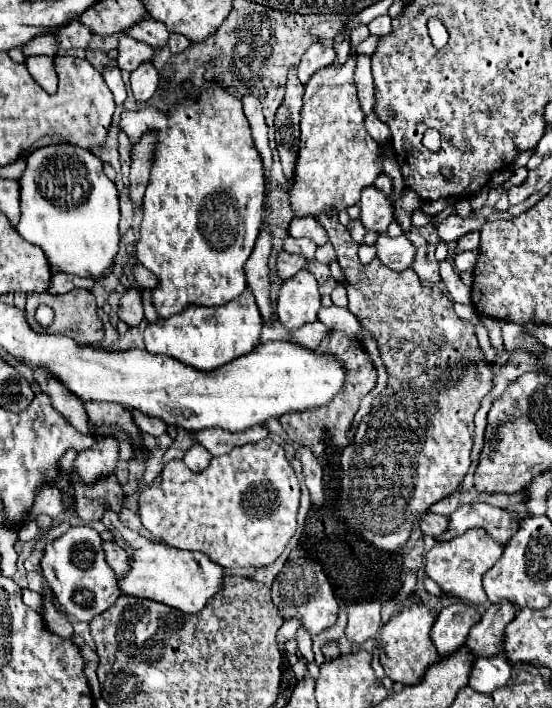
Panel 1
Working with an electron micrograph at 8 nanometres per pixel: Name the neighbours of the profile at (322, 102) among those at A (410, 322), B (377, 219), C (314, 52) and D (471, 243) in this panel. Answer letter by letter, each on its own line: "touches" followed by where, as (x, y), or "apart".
A: touches (326, 213)
B: touches (361, 191)
C: touches (318, 70)
D: apart

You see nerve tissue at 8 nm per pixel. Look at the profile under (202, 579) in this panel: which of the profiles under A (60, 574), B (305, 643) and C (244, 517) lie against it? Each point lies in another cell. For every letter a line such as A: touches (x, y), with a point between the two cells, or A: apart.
A: touches (117, 586)
B: apart
C: touches (186, 550)

